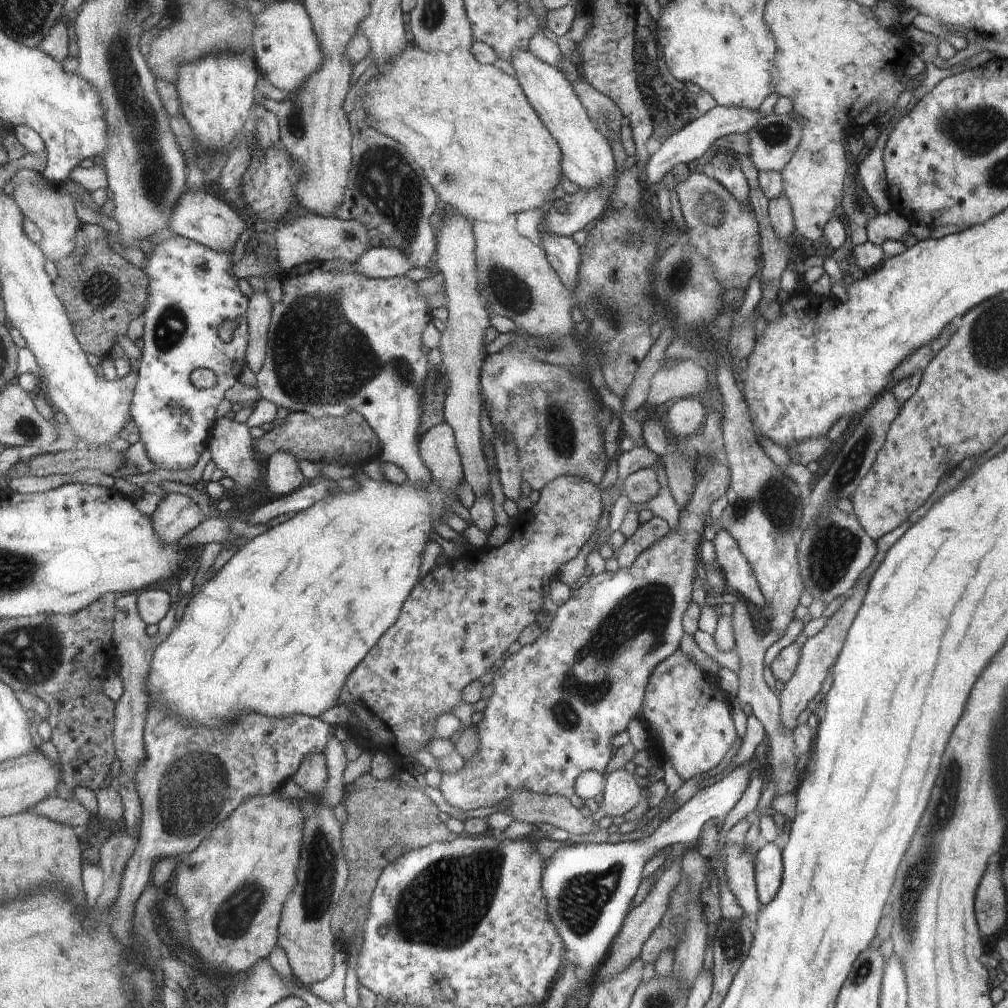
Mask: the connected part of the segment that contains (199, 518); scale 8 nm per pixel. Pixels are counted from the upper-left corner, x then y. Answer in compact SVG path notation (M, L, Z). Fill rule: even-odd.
M175 493L164 495L153 514L157 534L168 546L178 544L207 518L194 498Z

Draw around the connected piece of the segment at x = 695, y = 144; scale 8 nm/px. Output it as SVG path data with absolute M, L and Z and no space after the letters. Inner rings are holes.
M717 105L706 114L696 118L693 122L682 128L680 131L673 133L669 138L662 142L662 146L658 148L649 164L644 164L644 184L646 189L656 190L660 181L673 170L678 164L688 164L694 160L700 159L707 151L711 150L713 143L722 136L730 136L730 134L746 134L754 128L754 124L761 118L760 111L748 110L748 108L738 108L736 106L724 107Z

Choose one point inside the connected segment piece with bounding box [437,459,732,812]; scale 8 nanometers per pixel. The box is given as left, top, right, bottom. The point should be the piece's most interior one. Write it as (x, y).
(557, 703)

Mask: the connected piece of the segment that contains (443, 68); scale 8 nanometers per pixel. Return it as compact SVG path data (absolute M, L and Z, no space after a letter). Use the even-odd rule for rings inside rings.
M411 44L406 46L405 52L400 57L397 57L392 62L386 62L376 78L376 81L368 84L368 96L364 98L366 110L369 110L370 114L369 122L377 130L380 130L382 134L386 134L389 138L400 142L406 148L406 151L410 150L409 156L414 154L414 161L418 162L418 166L422 166L422 170L426 170L426 174L430 174L430 182L437 188L438 198L442 200L446 209L467 216L473 221L501 223L512 214L516 215L524 212L524 210L538 209L550 201L552 191L560 184L562 176L565 175L562 166L561 144L554 138L541 116L537 114L532 104L529 103L528 96L524 96L525 92L522 92L518 79L514 76L504 74L500 68L496 68L494 65L485 65L478 62L471 50L458 48L454 52L450 52L450 54L445 54L444 52L426 52L426 50L420 50L416 45Z

